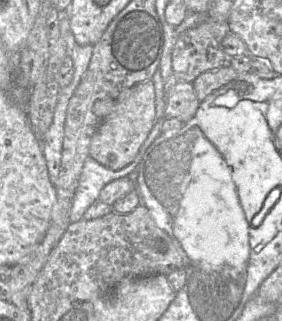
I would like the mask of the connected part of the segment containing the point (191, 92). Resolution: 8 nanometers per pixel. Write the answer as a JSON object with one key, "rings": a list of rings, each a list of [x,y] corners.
{"rings":[[[178,81],[166,101],[165,116],[185,123],[195,116],[200,103],[191,82]]]}

